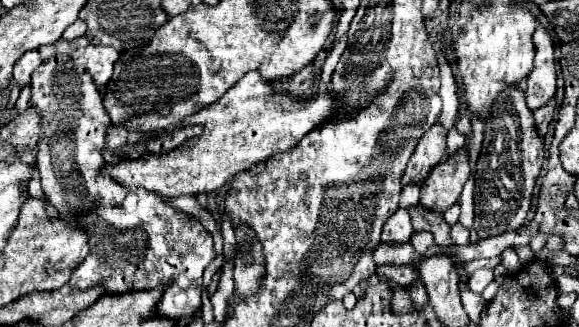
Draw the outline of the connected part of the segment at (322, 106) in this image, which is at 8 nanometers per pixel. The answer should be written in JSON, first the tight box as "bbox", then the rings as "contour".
{"bbox":[101,71,339,197],"contour":[[[249,71],[239,83],[235,83],[221,99],[215,103],[203,107],[199,113],[191,115],[185,123],[201,125],[203,133],[199,137],[187,139],[181,147],[165,153],[165,155],[141,155],[137,159],[121,157],[119,163],[105,163],[101,167],[101,173],[111,175],[117,183],[123,187],[145,187],[147,191],[153,191],[161,197],[179,197],[179,195],[199,195],[199,193],[211,193],[225,185],[227,179],[231,179],[235,173],[249,169],[257,161],[267,161],[273,151],[285,151],[299,143],[301,137],[305,137],[317,123],[323,123],[325,119],[339,113],[333,97],[329,93],[315,97],[315,101],[299,101],[287,95],[277,95],[273,85],[265,79],[261,79],[255,71]]]}

